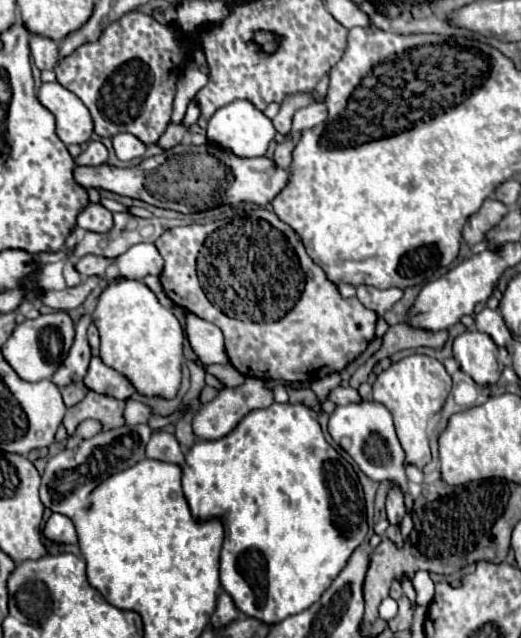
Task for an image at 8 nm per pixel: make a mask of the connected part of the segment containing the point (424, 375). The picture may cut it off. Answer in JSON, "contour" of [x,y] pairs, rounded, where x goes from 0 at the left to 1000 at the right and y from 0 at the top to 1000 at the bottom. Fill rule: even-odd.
{"contour":[[[793,555],[750,571],[750,577],[735,580],[716,599],[716,627],[743,636],[743,643],[758,658],[758,674],[777,705],[777,730],[793,727],[800,734],[812,734],[816,727],[827,724],[823,687],[816,677],[820,655],[850,639],[862,611],[866,611],[866,589],[858,586],[854,574],[843,564],[812,555]]]}

